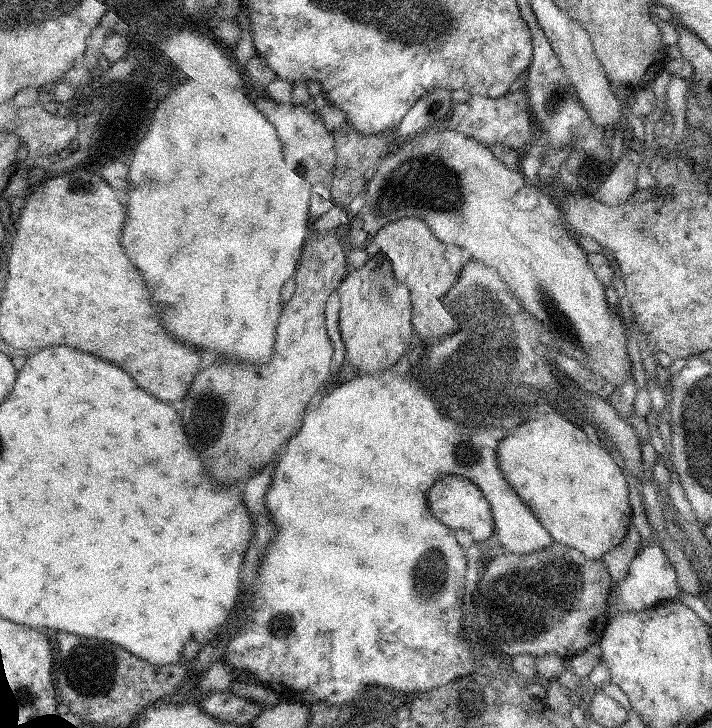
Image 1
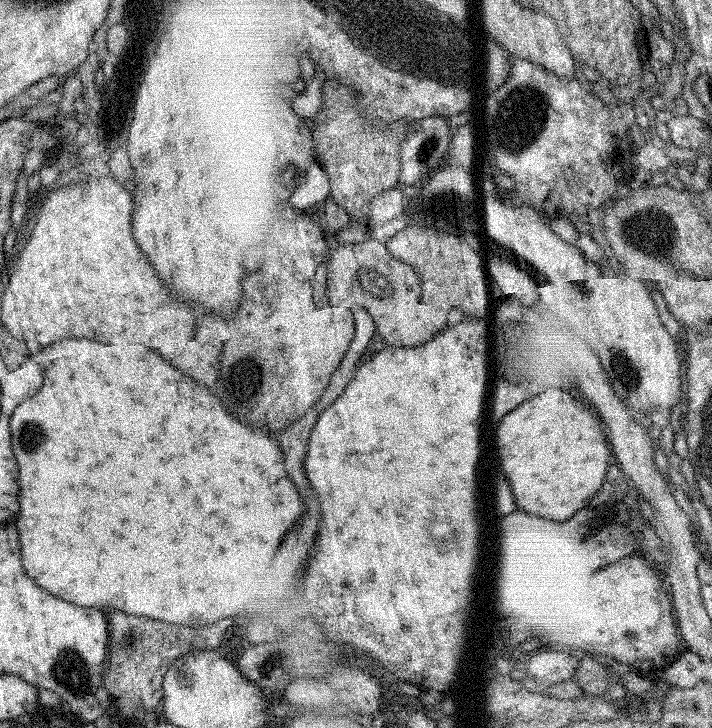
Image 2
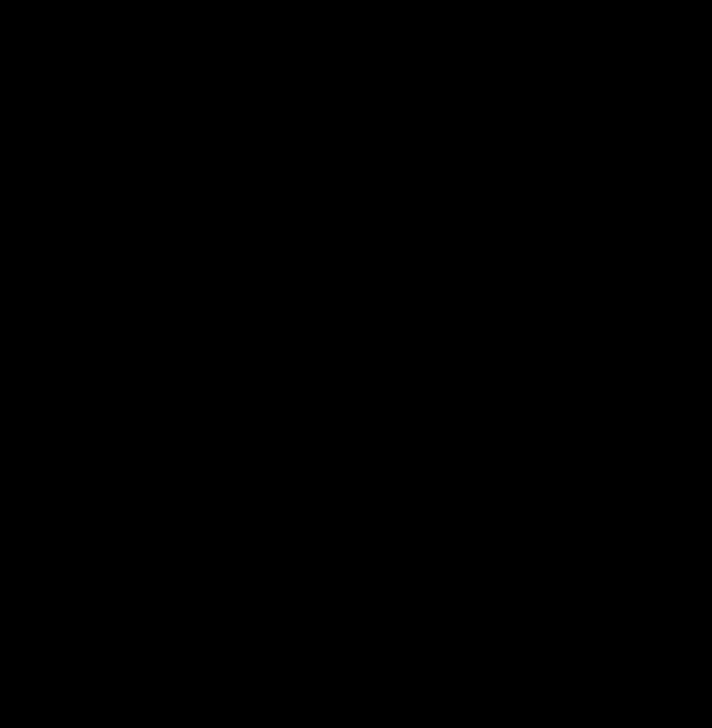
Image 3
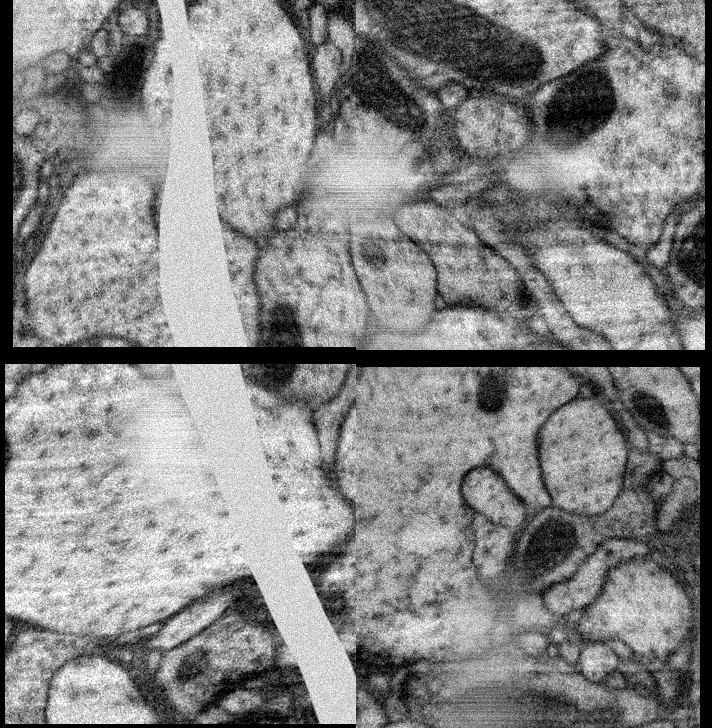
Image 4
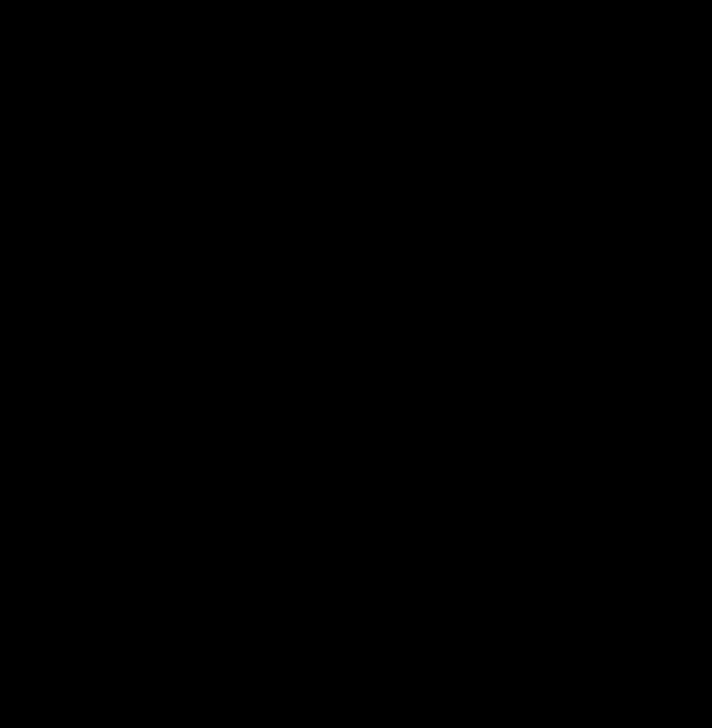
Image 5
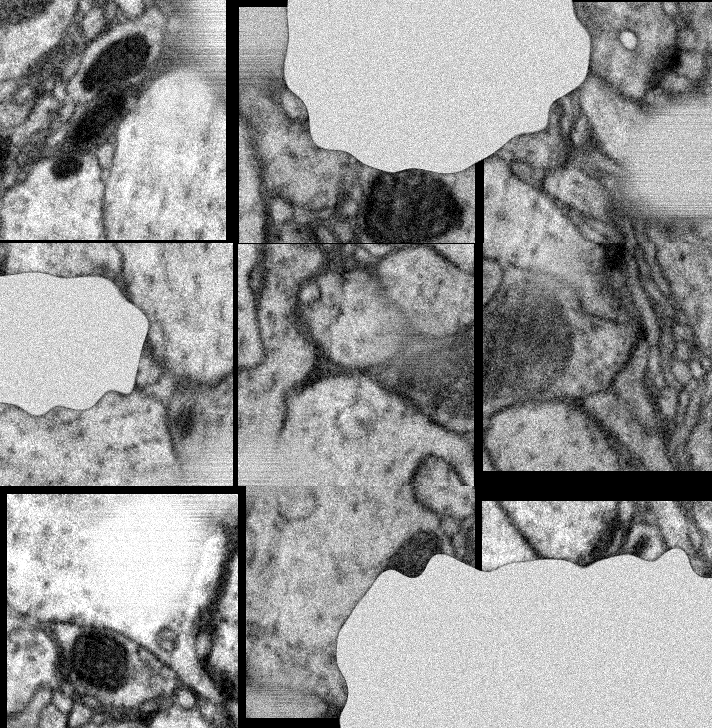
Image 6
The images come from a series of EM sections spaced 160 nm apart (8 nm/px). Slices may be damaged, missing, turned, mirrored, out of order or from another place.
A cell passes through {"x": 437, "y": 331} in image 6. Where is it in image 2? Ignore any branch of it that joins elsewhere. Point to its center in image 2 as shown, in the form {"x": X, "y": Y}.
{"x": 458, "y": 287}

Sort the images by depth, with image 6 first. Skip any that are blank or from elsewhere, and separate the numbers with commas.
6, 1, 2, 4

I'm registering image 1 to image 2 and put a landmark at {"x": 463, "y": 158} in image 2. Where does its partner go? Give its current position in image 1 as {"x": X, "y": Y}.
{"x": 453, "y": 135}

